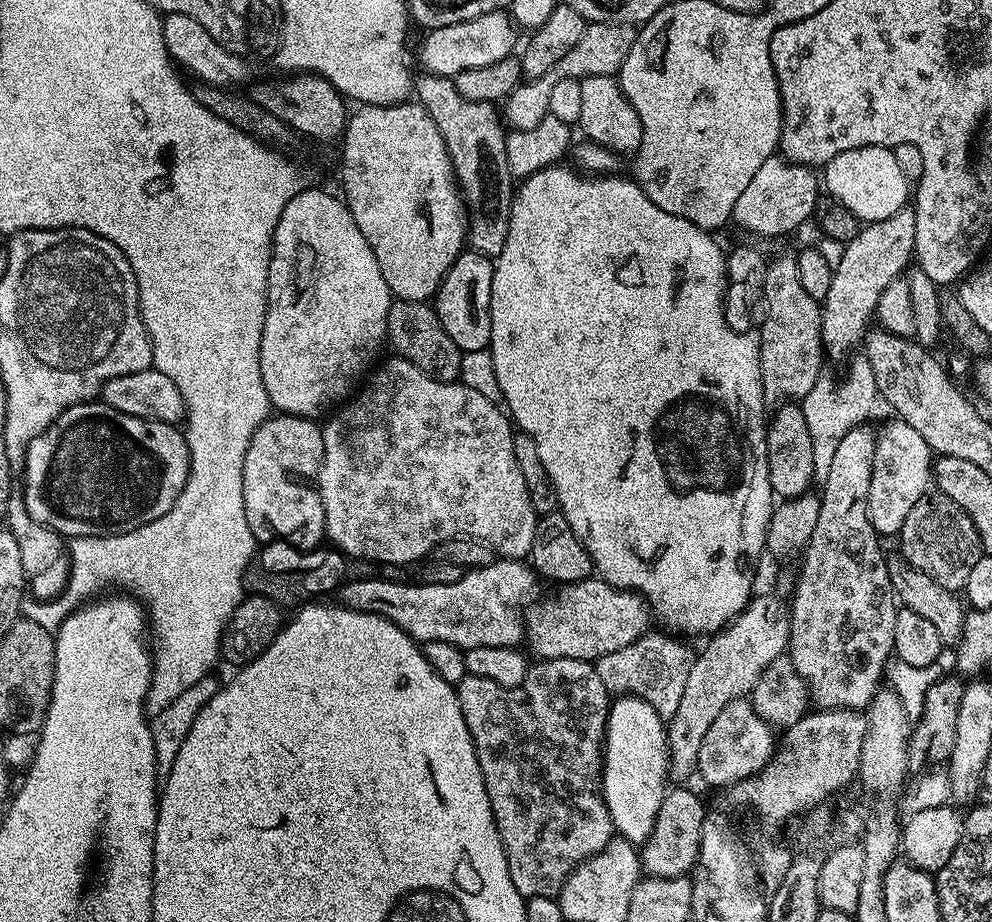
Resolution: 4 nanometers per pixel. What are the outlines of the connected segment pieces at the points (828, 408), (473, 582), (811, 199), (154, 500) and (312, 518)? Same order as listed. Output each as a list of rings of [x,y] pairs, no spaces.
[[[860,356],[854,359],[845,376],[842,385],[834,388],[826,380],[817,381],[810,394],[804,396],[800,402],[803,416],[806,418],[807,429],[810,430],[810,438],[813,443],[814,476],[813,479],[822,484],[831,469],[835,449],[837,449],[844,434],[848,433],[854,426],[865,423],[869,414],[878,402],[877,383],[874,382],[873,368],[867,357]]]
[[[497,558],[484,568],[465,571],[458,582],[450,582],[450,586],[434,586],[419,582],[401,582],[391,578],[385,580],[356,580],[352,578],[339,589],[338,600],[345,608],[353,608],[359,612],[373,612],[392,620],[403,629],[408,636],[417,642],[450,642],[462,649],[474,646],[506,646],[515,648],[526,636],[526,616],[524,620],[524,604],[532,600],[536,592],[538,576],[524,560]]]
[[[780,154],[766,158],[766,162],[762,162],[758,174],[754,174],[754,178],[746,186],[746,190],[742,190],[738,202],[734,202],[732,211],[734,224],[745,228],[748,232],[753,232],[756,236],[784,236],[787,232],[795,233],[803,224],[807,224],[813,219],[817,205],[822,200],[821,177],[817,173],[815,176],[812,172],[815,171],[809,165],[793,164],[791,160]]]
[[[85,402],[83,404],[72,404],[61,412],[59,418],[44,432],[38,434],[28,444],[28,451],[24,453],[24,497],[22,503],[28,516],[34,522],[52,529],[62,538],[75,538],[78,536],[117,536],[123,532],[134,530],[146,522],[154,522],[154,518],[162,518],[170,506],[182,494],[182,490],[188,481],[188,466],[190,457],[188,454],[188,442],[185,433],[175,424],[167,424],[161,420],[147,420],[146,418],[134,418],[134,414],[122,414],[122,410],[114,410],[103,402]]]
[[[269,415],[254,438],[250,438],[250,450],[246,450],[246,462],[242,466],[242,494],[248,525],[257,541],[277,540],[307,550],[325,539],[318,487],[322,461],[324,433],[315,419],[306,416]]]

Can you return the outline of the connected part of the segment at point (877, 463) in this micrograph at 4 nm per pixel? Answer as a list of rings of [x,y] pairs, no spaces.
[[[893,419],[893,424],[888,424],[878,432],[876,449],[874,450],[874,474],[870,478],[870,494],[868,495],[868,517],[876,533],[881,537],[895,537],[900,528],[906,522],[906,514],[914,510],[919,500],[925,499],[927,488],[934,476],[934,453],[928,447],[926,438],[914,430],[914,426],[907,424],[905,420]]]

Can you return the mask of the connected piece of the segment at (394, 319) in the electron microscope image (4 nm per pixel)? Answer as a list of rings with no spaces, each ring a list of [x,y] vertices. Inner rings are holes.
[[[393,299],[388,311],[388,334],[390,344],[396,347],[395,355],[410,361],[418,370],[430,374],[435,380],[456,382],[460,380],[462,353],[459,346],[446,334],[431,303],[418,300]]]

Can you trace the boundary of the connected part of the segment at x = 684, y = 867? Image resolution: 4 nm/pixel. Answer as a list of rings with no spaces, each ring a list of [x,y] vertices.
[[[688,786],[676,787],[673,787],[665,795],[662,810],[656,819],[655,830],[640,852],[640,862],[643,871],[648,876],[657,876],[658,878],[688,876],[695,869],[696,859],[700,857],[702,826],[706,819],[706,807],[704,808],[698,793],[684,788]]]

